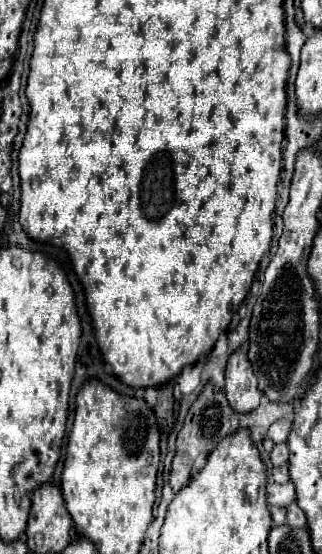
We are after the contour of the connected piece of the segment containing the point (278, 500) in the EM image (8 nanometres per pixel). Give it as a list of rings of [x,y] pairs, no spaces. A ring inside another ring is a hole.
[[[290,481],[284,485],[268,483],[268,505],[270,507],[288,507],[294,501],[296,501],[296,493]]]

